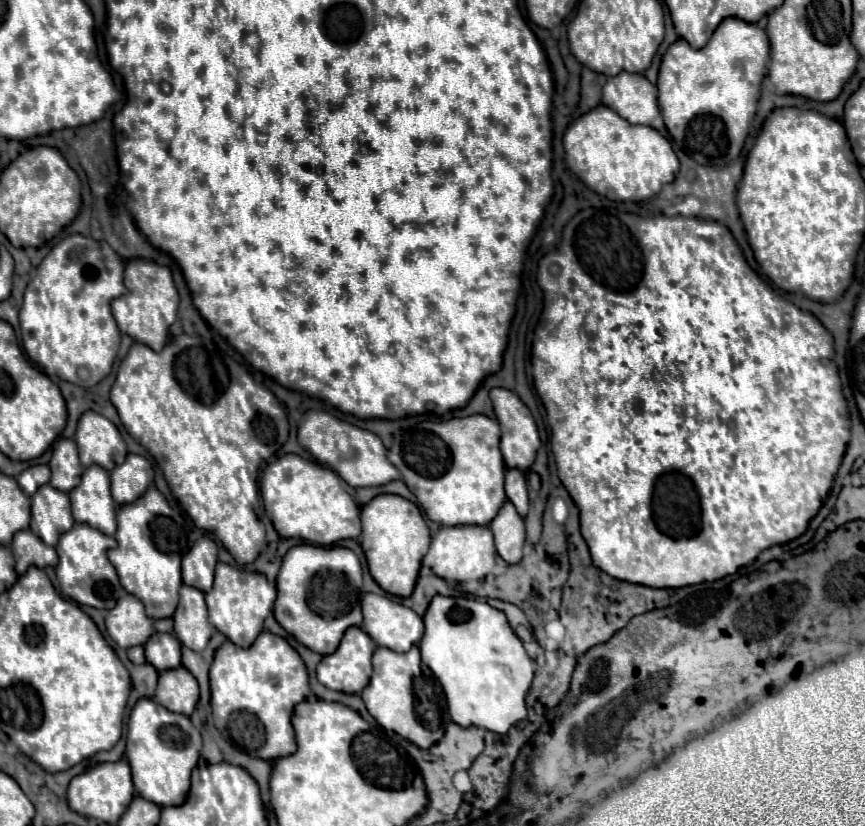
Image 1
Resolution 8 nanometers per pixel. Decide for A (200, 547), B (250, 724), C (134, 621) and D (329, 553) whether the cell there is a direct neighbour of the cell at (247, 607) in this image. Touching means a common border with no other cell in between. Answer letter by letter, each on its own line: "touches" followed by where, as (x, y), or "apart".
A: touches (213, 578)
B: touches (243, 647)
C: apart
D: touches (274, 598)

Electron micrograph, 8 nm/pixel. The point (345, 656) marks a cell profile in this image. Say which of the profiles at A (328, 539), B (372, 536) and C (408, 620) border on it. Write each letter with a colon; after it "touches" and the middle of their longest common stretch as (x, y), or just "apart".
A: apart
B: apart
C: touches (368, 635)

